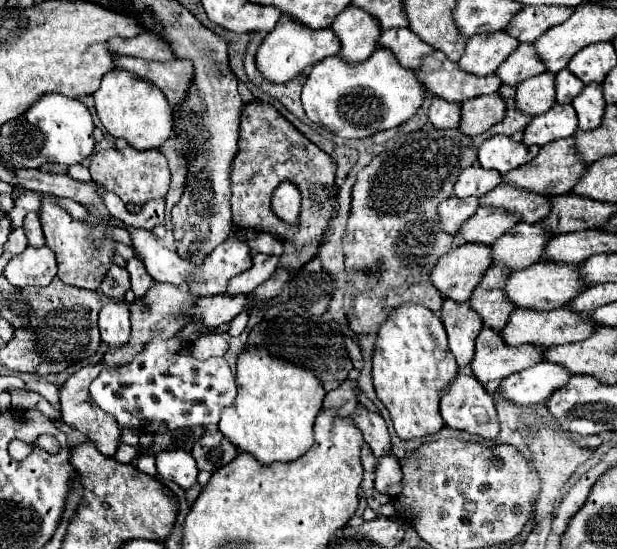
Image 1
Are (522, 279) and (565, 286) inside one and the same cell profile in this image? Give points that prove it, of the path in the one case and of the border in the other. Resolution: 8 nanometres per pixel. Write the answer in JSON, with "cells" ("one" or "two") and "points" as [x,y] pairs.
{"cells":"one","points":[[546,291],[562,291]]}

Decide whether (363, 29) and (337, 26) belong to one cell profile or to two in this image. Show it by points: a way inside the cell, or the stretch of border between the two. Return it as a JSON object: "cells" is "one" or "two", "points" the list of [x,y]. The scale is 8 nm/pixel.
{"cells":"one","points":[[355,35]]}

